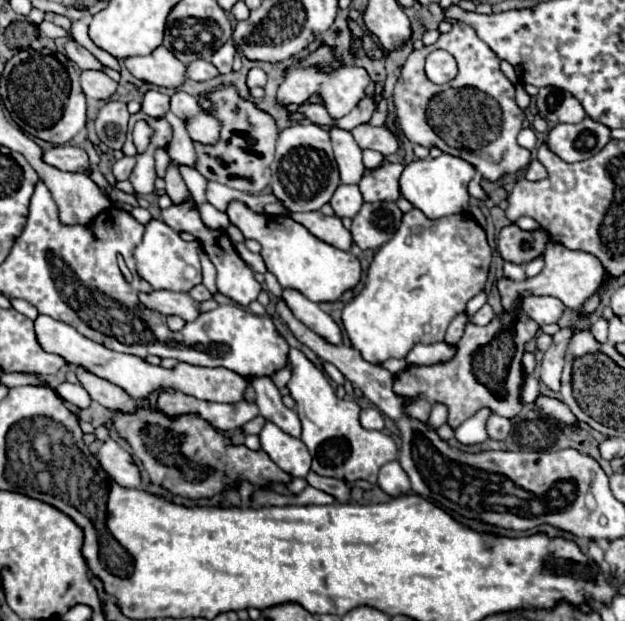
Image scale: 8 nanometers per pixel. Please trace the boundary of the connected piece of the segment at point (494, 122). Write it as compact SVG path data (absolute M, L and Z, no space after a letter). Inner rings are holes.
M456 21L452 25L452 31L440 35L440 39L434 45L424 45L422 49L414 49L410 53L394 87L394 107L400 131L410 143L418 143L422 147L438 147L444 153L456 155L472 163L488 181L498 181L504 173L516 173L520 169L526 169L530 163L530 151L522 149L516 143L516 135L522 129L524 111L514 101L514 85L502 75L498 57L474 33L470 25L462 25L460 21ZM434 49L446 49L458 63L458 75L446 85L434 85L424 73L424 59Z

